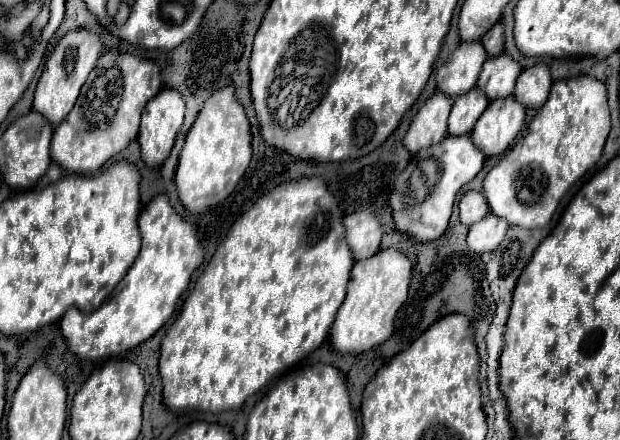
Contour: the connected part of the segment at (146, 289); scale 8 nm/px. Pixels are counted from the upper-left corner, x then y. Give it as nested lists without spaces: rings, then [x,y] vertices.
[[[167,194],[155,196],[143,208],[139,216],[139,230],[143,238],[141,252],[117,284],[111,294],[111,302],[107,300],[93,312],[69,308],[63,314],[65,318],[61,318],[61,332],[71,352],[83,360],[117,356],[151,338],[173,316],[179,296],[191,282],[191,274],[205,260],[205,250],[197,238],[195,224],[183,220],[175,212]]]

